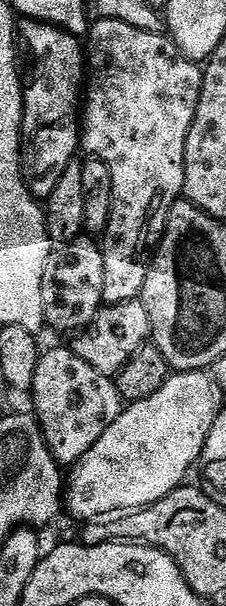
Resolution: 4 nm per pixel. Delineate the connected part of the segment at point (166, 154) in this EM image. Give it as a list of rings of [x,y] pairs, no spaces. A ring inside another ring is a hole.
[[[96,19],[86,33],[81,148],[84,153],[87,151],[88,157],[105,162],[111,175],[109,222],[101,228],[104,305],[129,302],[142,293],[149,257],[163,235],[165,213],[183,191],[185,142],[202,85],[202,67],[184,56],[170,35],[137,30],[137,26],[129,26],[120,20],[101,19]]]

